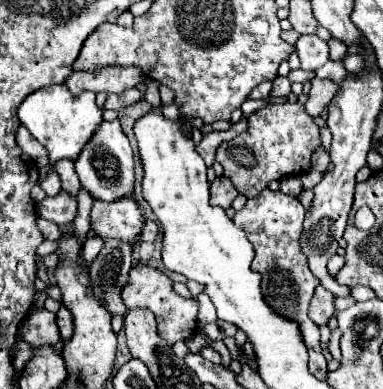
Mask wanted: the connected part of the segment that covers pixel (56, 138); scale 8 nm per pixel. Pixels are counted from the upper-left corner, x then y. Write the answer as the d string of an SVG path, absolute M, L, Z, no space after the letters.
M47 86L41 88L33 94L29 94L21 106L19 106L19 120L21 124L47 148L47 156L49 156L49 164L39 168L39 180L35 182L33 190L31 190L31 198L35 202L41 202L47 194L41 188L41 180L53 170L57 160L77 160L79 152L83 150L83 146L91 140L91 136L95 134L97 126L103 122L103 110L95 104L95 94L93 92L83 92L83 96L73 96L71 92L67 92L67 86Z

